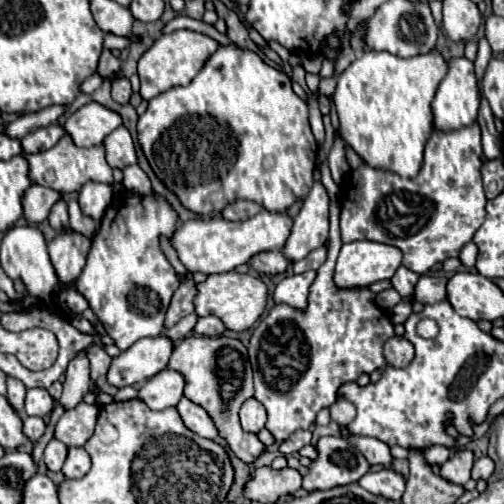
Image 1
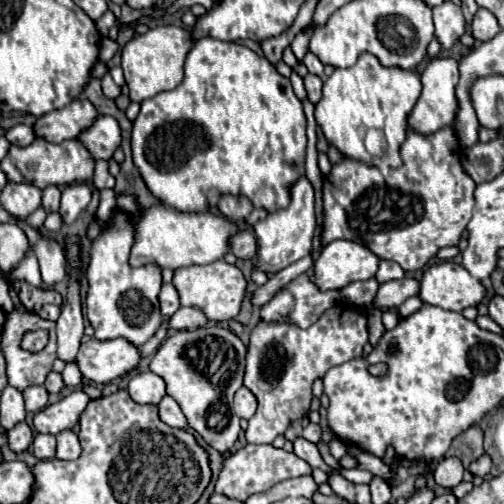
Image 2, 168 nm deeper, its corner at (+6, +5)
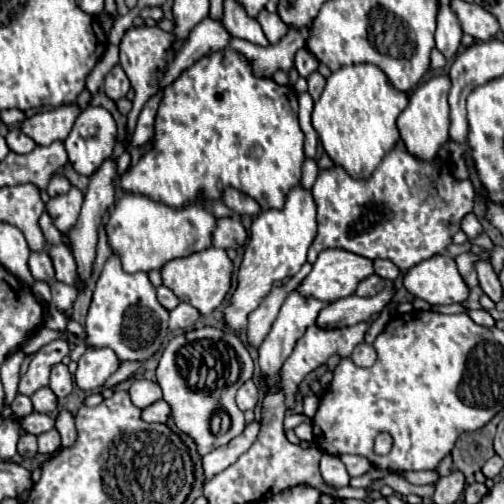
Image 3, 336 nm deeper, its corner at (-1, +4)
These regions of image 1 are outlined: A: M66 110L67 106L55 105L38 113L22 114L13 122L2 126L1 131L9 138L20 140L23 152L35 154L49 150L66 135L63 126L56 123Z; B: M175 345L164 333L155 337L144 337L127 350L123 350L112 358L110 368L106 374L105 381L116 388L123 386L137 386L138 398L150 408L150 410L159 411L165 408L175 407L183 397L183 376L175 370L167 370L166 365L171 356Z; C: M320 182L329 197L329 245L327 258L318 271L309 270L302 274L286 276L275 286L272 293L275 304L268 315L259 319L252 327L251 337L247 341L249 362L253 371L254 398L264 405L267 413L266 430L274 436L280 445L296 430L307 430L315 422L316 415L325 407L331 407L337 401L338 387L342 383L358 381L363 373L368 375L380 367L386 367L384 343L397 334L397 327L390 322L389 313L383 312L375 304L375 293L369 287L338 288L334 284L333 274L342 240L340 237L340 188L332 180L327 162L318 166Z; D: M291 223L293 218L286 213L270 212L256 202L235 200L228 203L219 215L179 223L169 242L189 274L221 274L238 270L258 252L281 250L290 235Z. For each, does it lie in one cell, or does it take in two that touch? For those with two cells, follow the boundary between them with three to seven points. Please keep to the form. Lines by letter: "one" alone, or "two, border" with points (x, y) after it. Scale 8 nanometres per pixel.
A: two, border (55, 123), (38, 127), (27, 133), (20, 140)
B: two, border (165, 369), (158, 371), (137, 386)
C: two, border (317, 271), (309, 285), (307, 306), (304, 309), (295, 309), (285, 303), (275, 305)
D: two, border (263, 209), (250, 217), (238, 220), (228, 220), (219, 215)

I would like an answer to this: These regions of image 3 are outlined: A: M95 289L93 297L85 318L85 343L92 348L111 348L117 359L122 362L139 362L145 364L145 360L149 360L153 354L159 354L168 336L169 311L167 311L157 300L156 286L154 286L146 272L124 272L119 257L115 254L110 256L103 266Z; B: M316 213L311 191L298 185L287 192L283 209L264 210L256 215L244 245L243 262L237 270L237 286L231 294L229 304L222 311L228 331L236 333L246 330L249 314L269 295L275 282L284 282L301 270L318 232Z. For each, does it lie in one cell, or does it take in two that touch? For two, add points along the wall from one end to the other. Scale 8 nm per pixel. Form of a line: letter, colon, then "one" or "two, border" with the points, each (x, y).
A: one
B: one

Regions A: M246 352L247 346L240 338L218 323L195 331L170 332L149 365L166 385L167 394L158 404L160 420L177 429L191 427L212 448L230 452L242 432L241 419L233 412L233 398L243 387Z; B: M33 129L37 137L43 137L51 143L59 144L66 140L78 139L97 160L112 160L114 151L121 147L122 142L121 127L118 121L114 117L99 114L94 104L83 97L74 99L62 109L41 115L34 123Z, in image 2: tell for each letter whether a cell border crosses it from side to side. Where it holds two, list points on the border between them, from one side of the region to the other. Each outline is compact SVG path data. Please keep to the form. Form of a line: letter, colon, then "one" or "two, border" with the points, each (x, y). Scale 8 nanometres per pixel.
A: two, border (167, 394), (179, 406), (189, 426)
B: two, border (99, 114), (92, 124), (76, 138)

